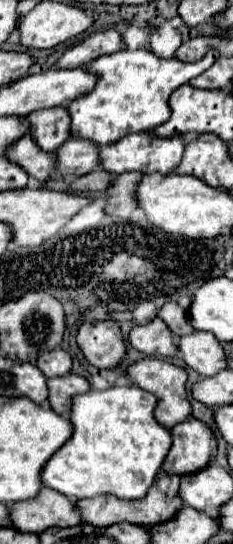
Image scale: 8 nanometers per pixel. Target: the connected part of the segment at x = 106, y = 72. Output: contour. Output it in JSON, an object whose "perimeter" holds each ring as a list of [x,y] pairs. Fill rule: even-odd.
{"perimeter":[[[211,49],[201,61],[181,63],[177,59],[159,59],[151,51],[117,51],[91,61],[85,71],[97,77],[95,87],[73,99],[67,105],[71,115],[71,135],[79,139],[89,139],[99,147],[119,141],[129,133],[149,131],[169,119],[169,95],[189,83],[193,77],[201,75],[217,61],[217,51]]]}

